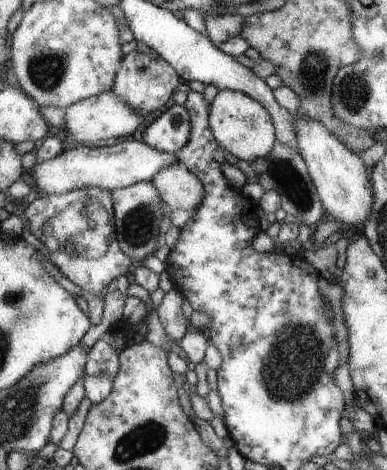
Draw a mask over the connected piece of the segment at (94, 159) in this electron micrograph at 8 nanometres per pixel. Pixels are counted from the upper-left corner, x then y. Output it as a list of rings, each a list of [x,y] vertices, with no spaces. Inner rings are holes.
[[[137,136],[135,140],[128,138],[113,146],[103,146],[100,148],[70,146],[57,157],[46,162],[37,162],[31,168],[31,176],[36,184],[36,188],[41,193],[46,194],[66,194],[78,188],[99,188],[112,192],[114,189],[121,189],[132,186],[140,181],[152,180],[162,170],[170,166],[178,166],[178,158],[174,154],[160,152],[148,144],[144,144]]]

